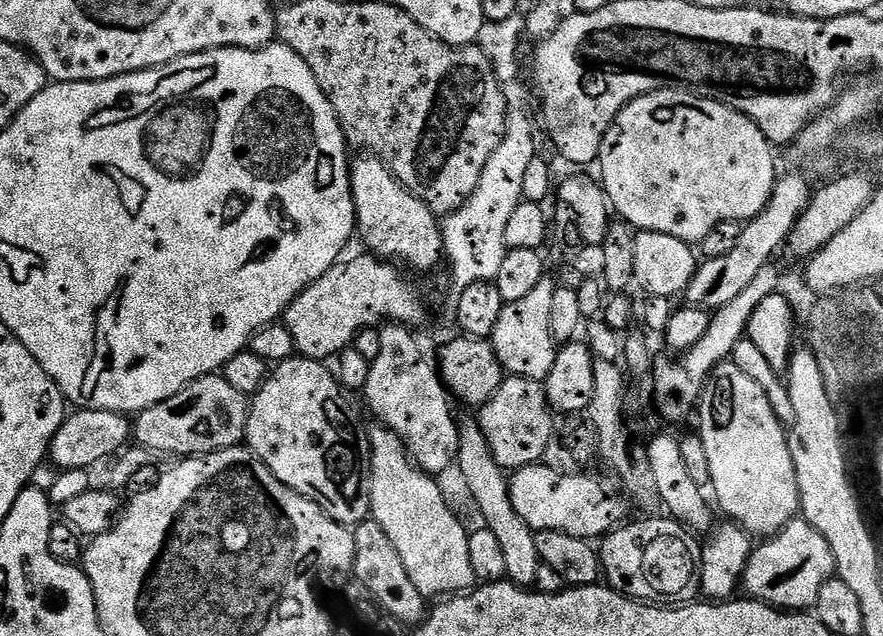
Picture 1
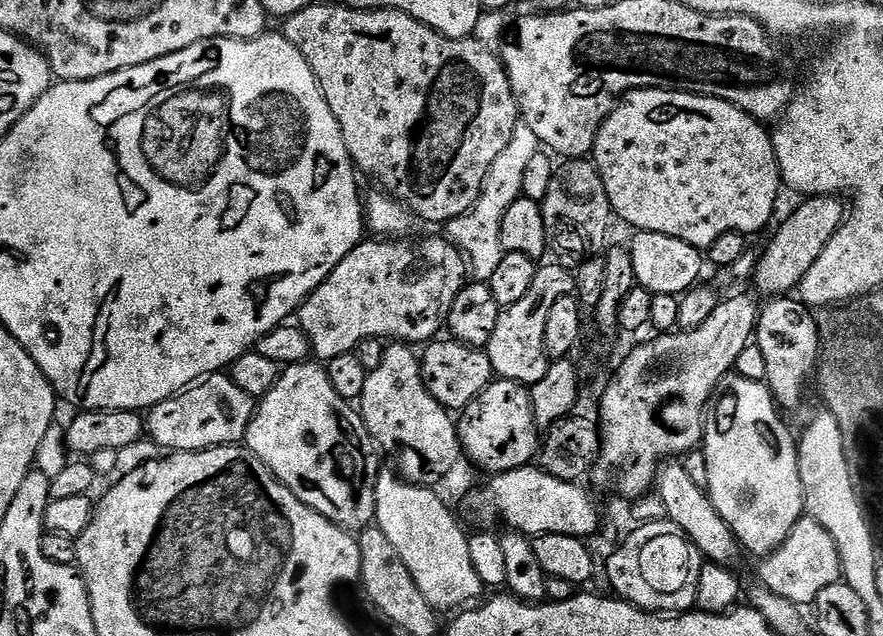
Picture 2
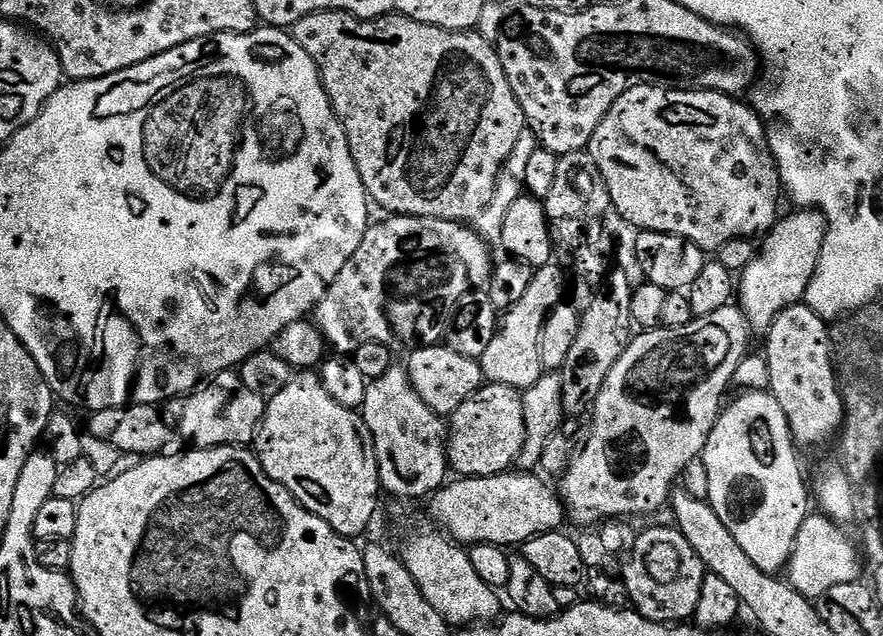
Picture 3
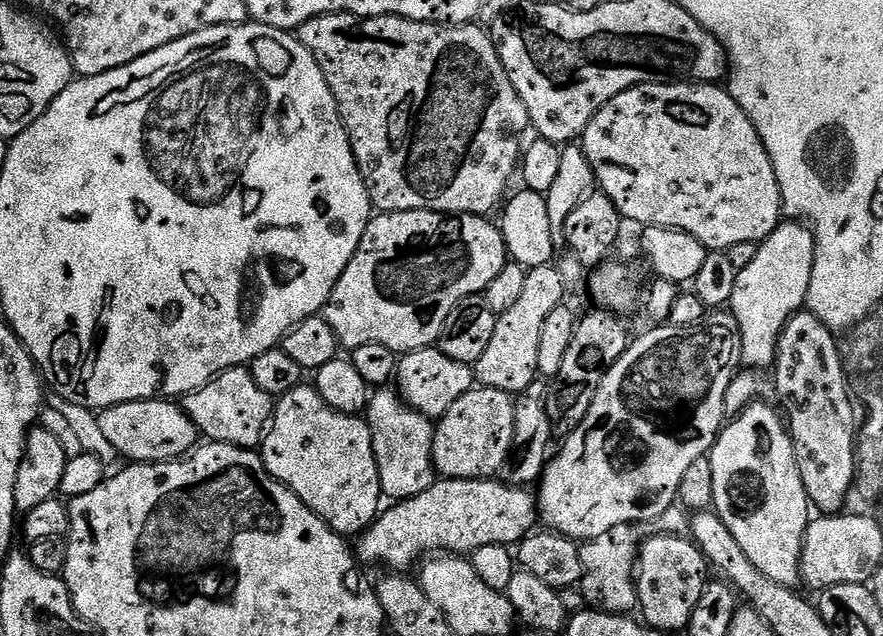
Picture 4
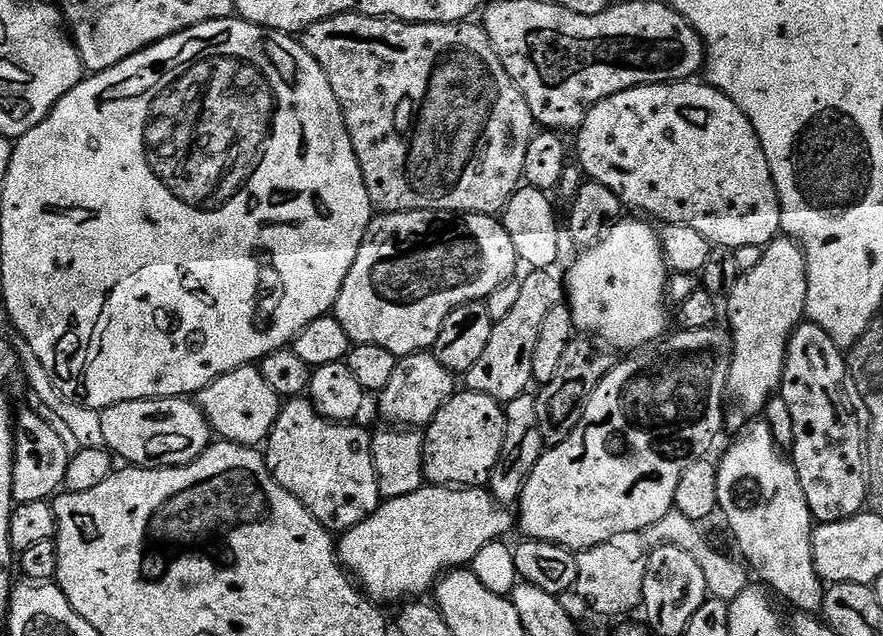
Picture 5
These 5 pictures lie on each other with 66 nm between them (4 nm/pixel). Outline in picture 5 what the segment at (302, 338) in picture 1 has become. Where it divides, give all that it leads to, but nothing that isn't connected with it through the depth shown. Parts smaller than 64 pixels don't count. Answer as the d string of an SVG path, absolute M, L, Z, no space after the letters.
M386 212L377 215L366 230L364 241L358 250L358 258L354 258L354 266L350 266L350 274L346 274L346 282L342 282L334 315L338 322L342 322L342 330L346 330L353 345L382 346L382 350L390 350L390 354L394 354L397 358L415 352L426 352L435 345L446 318L453 310L475 300L487 301L488 296L494 294L494 290L498 290L498 286L502 286L517 275L516 268L518 269L518 261L514 242L510 242L510 234L506 234L503 223L496 216L483 216L477 212Z

